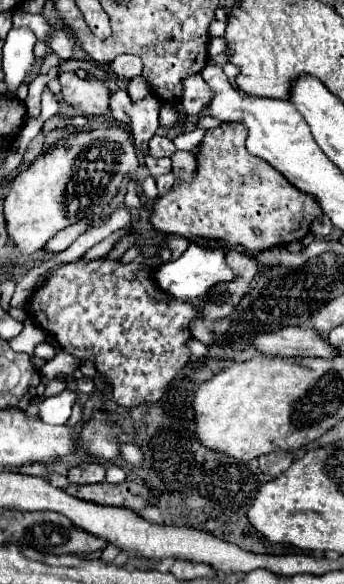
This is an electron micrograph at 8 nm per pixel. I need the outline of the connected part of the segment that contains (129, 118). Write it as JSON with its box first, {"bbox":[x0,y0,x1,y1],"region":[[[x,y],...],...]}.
{"bbox":[110,89,160,155],"region":[[[126,89],[110,91],[110,113],[116,121],[132,127],[134,145],[142,151],[142,155],[150,155],[148,141],[158,129],[158,111],[160,101],[152,93],[140,103],[132,103]]]}

